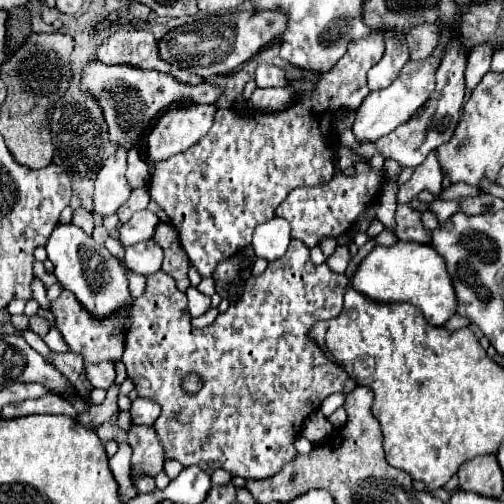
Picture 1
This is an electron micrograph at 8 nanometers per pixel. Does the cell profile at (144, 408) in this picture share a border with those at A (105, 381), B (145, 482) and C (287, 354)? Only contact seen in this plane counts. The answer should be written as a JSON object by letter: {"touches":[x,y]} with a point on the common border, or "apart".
{"A":"apart","B":"apart","C":{"touches":[156,403]}}

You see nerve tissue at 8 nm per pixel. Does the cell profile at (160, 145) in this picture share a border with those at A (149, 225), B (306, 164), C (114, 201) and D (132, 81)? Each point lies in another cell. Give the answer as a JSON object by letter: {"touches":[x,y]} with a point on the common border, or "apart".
{"A":"apart","B":{"touches":[192,144]},"C":"apart","D":{"touches":[184,104]}}

